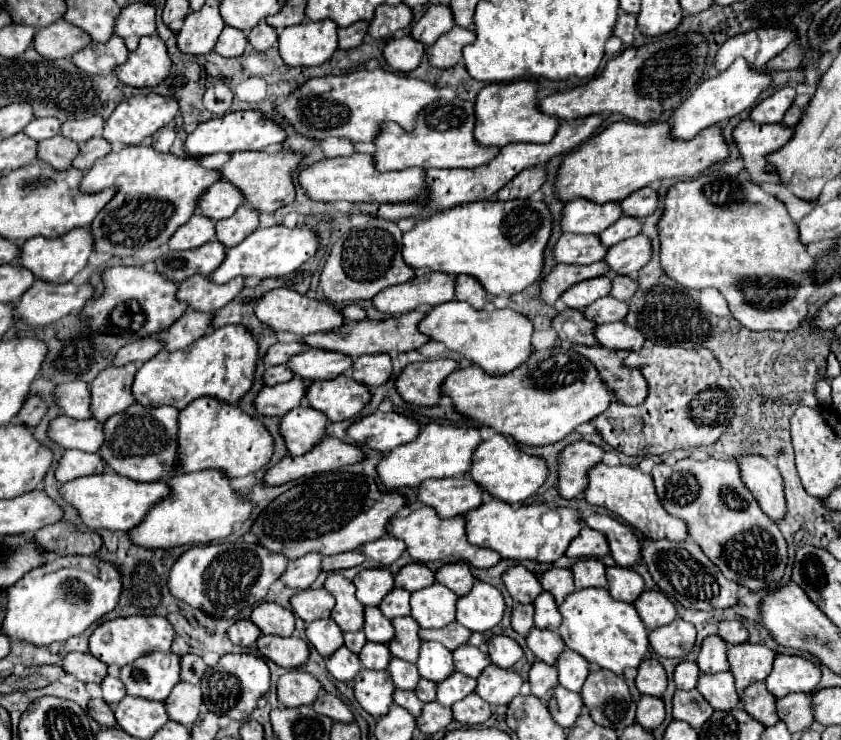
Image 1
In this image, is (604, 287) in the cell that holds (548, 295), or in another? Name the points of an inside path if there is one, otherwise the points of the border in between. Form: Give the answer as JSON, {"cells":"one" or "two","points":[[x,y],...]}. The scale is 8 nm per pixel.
{"cells":"two","points":[[560,299],[566,291],[570,290],[571,286],[586,281],[586,279],[601,277],[602,275],[611,276]]}

